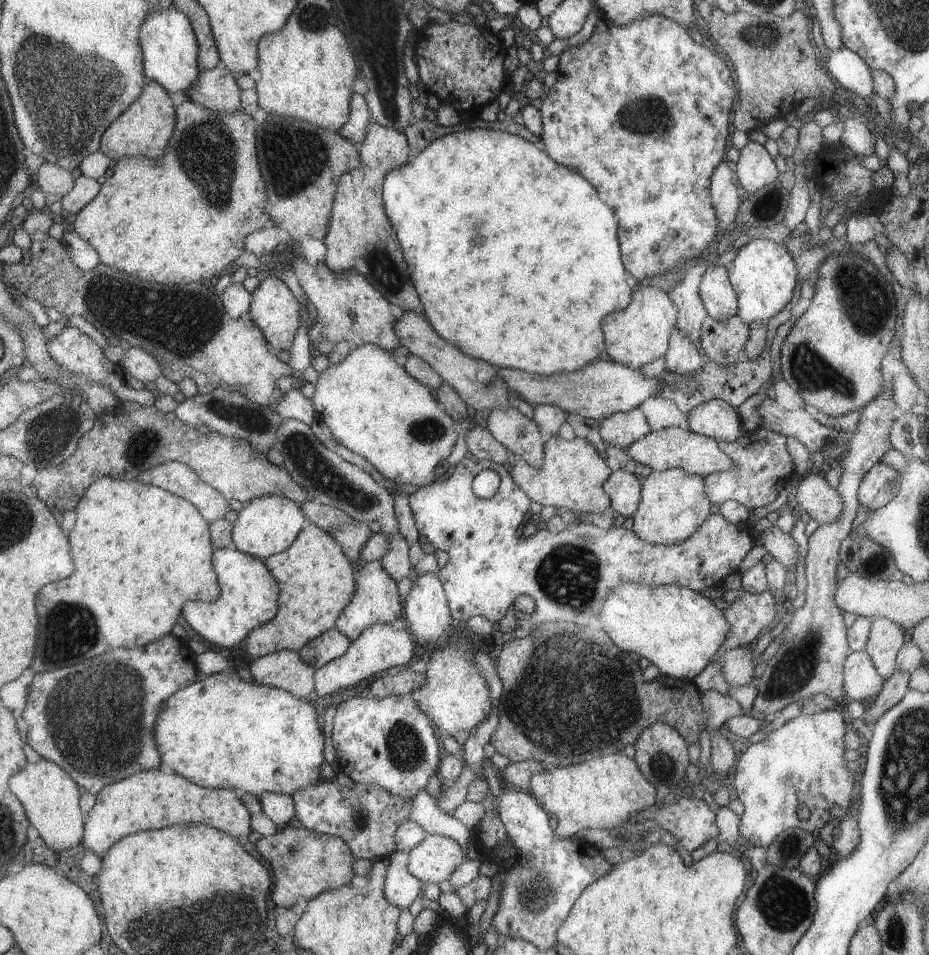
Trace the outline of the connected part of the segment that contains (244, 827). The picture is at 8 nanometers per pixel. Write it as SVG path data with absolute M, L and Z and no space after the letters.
M151 769L136 772L127 778L108 784L107 787L98 794L95 806L87 814L85 825L85 840L83 846L86 850L92 851L97 856L104 854L127 835L135 832L157 830L159 828L169 828L175 824L205 824L215 827L222 832L230 834L232 837L242 841L251 834L251 815L245 802L241 799L241 792L236 789L211 789L193 784L179 774L165 774L161 770Z

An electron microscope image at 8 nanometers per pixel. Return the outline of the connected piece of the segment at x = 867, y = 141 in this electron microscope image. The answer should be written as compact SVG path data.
M859 116L843 122L844 127L837 145L849 149L854 155L865 156L873 152L873 135L870 125Z

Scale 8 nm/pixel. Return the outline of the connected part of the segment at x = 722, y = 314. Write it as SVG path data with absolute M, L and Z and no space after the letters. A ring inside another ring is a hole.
M707 266L700 279L698 294L707 315L714 320L730 319L737 310L736 292L727 280L725 266Z

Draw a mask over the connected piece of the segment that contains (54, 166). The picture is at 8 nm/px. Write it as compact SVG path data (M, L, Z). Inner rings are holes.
M36 162L39 168L36 175L39 187L49 194L54 194L58 198L64 197L73 190L76 177L66 168L57 163Z

